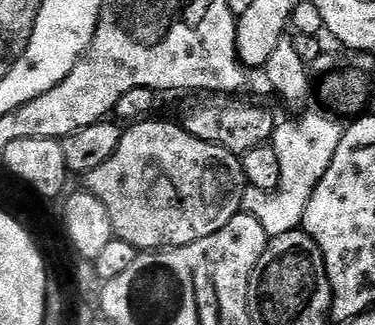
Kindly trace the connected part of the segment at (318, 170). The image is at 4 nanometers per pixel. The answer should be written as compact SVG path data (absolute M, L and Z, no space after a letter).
M313 113L309 117L303 118L299 123L280 122L276 126L271 140L271 146L278 151L281 164L279 187L276 191L265 192L259 188L248 186L242 193L240 212L253 215L253 219L257 219L257 223L261 223L261 227L265 227L265 231L271 237L285 235L302 226L309 199L312 198L317 183L324 177L329 163L336 155L337 147L340 146L340 141L343 138L344 126L340 120L327 117Z

